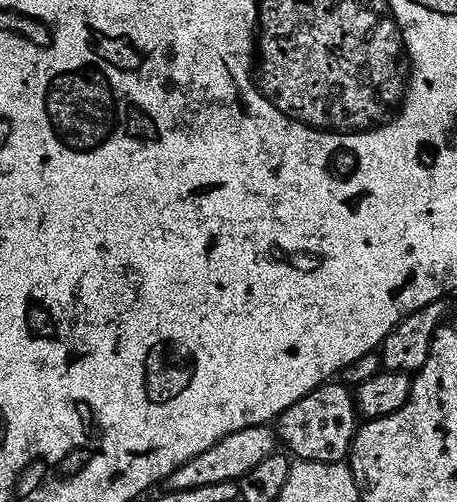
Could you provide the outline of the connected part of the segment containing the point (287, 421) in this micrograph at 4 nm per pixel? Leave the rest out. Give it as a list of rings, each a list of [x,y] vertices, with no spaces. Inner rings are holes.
[[[380,371],[375,377],[370,378],[358,385],[355,390],[356,401],[352,398],[353,391],[344,383],[325,383],[319,389],[315,389],[309,397],[302,398],[297,405],[292,405],[285,413],[280,414],[278,418],[278,437],[281,442],[284,441],[297,453],[300,459],[344,459],[349,456],[352,444],[358,432],[358,424],[356,425],[356,405],[360,408],[360,413],[364,419],[379,419],[381,417],[389,417],[391,413],[397,413],[399,409],[408,401],[408,396],[412,390],[412,381],[403,373],[393,373],[391,371]]]

